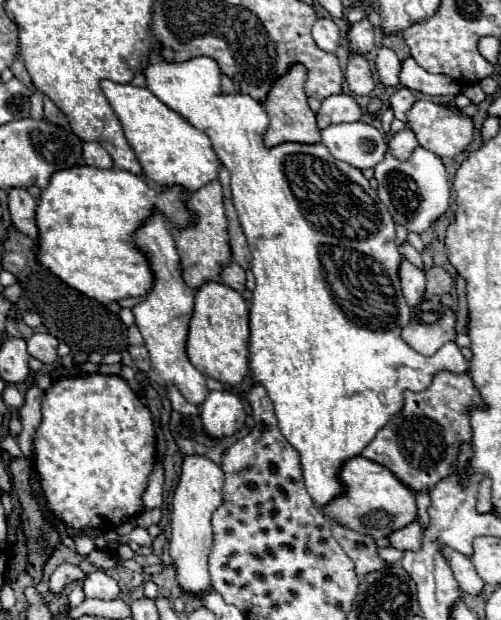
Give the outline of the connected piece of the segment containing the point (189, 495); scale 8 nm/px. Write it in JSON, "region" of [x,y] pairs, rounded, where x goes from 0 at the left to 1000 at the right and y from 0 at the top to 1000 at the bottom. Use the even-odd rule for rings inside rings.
{"region":[[[367,734],[363,747],[363,766],[355,776],[355,785],[347,792],[343,805],[343,863],[339,863],[339,898],[347,902],[351,915],[351,937],[359,947],[375,956],[403,960],[423,950],[423,937],[415,927],[415,895],[423,882],[423,850],[419,850],[419,834],[431,818],[443,815],[443,785],[447,785],[451,766],[443,766],[443,753],[431,750],[423,740],[403,737],[403,734]]]}

